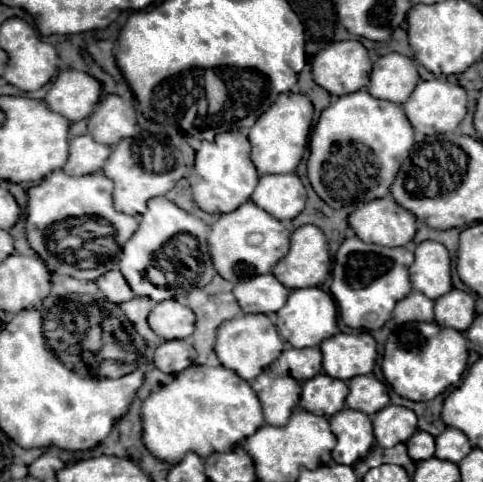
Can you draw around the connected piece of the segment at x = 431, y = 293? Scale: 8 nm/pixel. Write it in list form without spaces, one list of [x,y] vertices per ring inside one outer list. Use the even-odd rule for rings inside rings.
[[[422,241],[416,251],[416,261],[410,267],[410,283],[414,291],[430,299],[438,299],[452,289],[450,255],[438,241]]]

